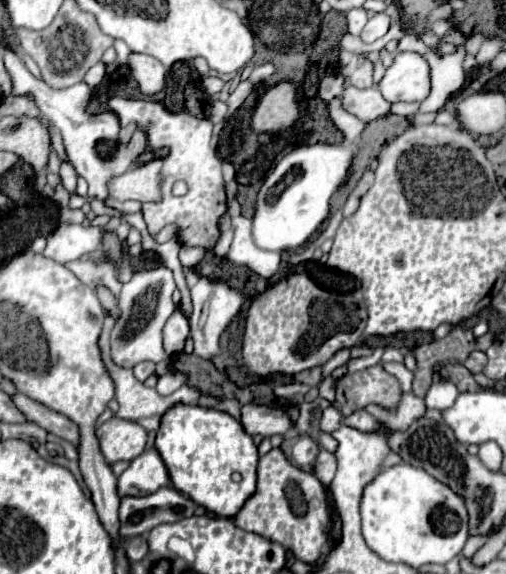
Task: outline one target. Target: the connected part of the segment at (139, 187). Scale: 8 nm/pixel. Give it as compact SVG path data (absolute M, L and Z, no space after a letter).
M153 158L147 164L133 166L123 176L111 180L109 194L121 202L125 200L137 200L141 204L161 202L161 188L157 182L161 164L163 164L161 158Z

